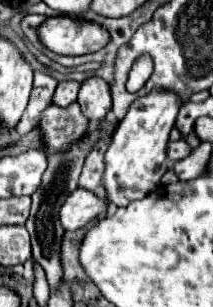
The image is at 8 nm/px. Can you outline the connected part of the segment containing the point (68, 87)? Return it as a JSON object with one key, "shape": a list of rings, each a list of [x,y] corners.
{"shape":[[[65,80],[65,82],[59,82],[57,90],[55,90],[55,96],[53,96],[53,102],[61,108],[69,106],[73,100],[77,100],[77,92],[79,92],[79,82],[75,80]]]}

